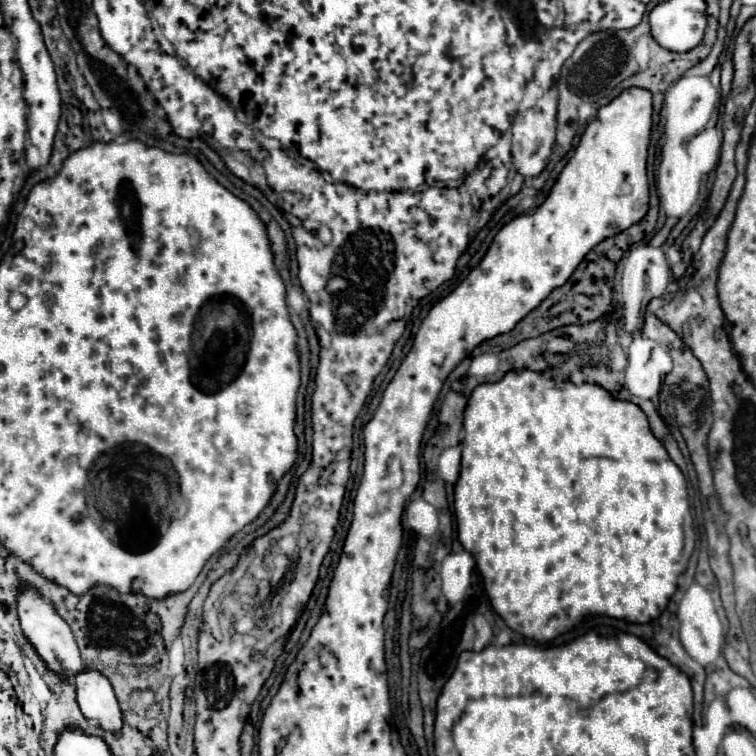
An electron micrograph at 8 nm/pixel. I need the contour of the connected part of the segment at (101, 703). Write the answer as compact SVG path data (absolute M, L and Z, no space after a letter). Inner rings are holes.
M94 670L82 672L76 680L78 706L86 720L96 720L106 732L118 734L122 730L122 712L110 682Z

